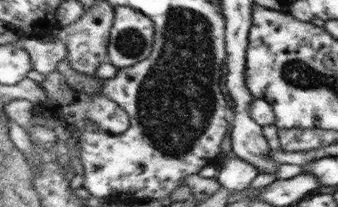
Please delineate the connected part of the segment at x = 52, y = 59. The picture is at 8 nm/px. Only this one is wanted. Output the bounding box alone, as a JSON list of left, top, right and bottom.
[20,36,68,74]

